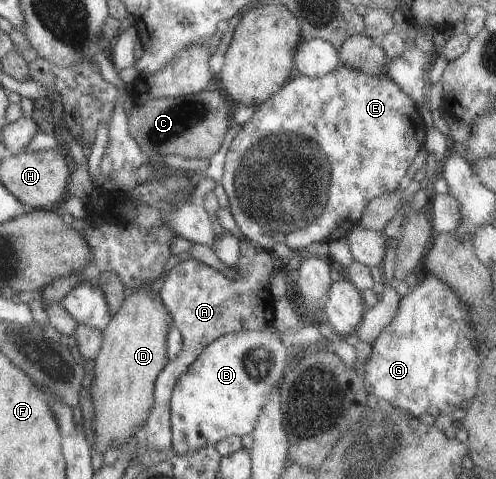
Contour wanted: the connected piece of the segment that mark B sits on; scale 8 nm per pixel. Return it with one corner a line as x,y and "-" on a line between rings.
272,324
261,331
245,329
235,331
209,343
180,376
170,398
172,447
177,455
193,453
203,449
203,446
215,447
215,443
225,437
251,434
271,387
281,380
293,353
281,343
279,333

